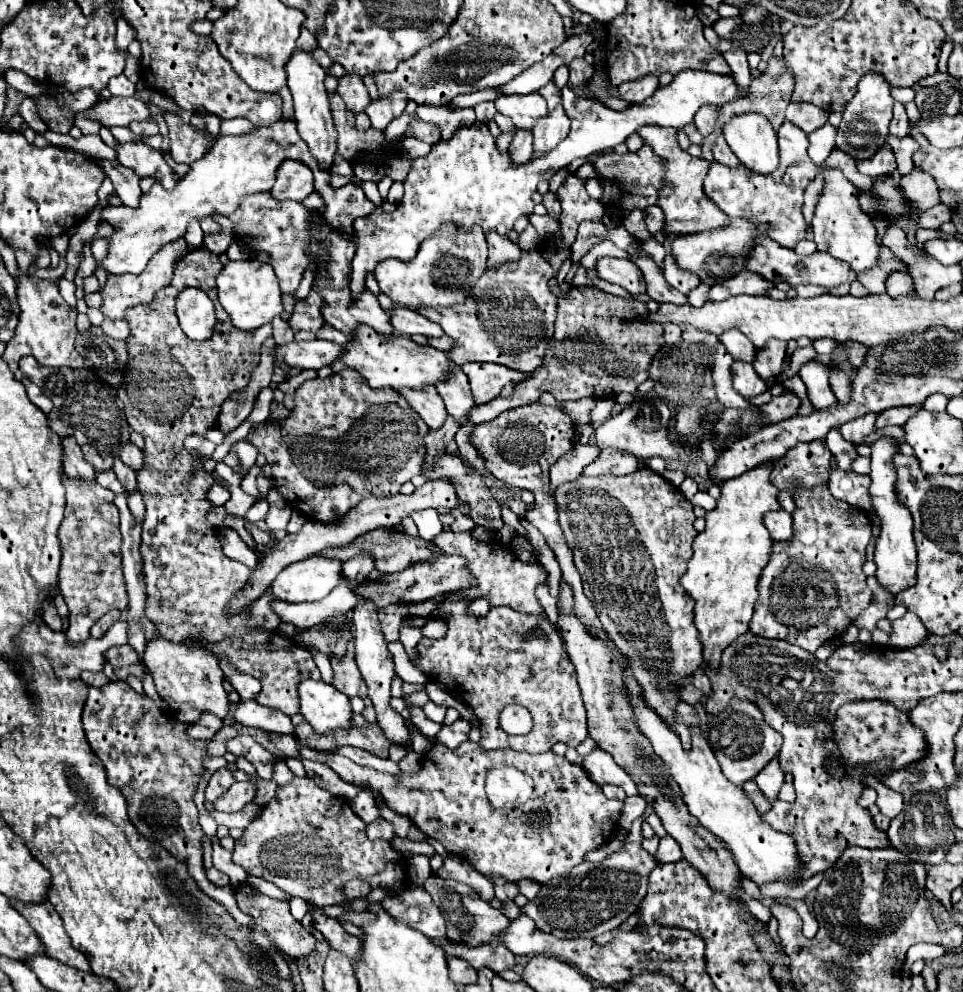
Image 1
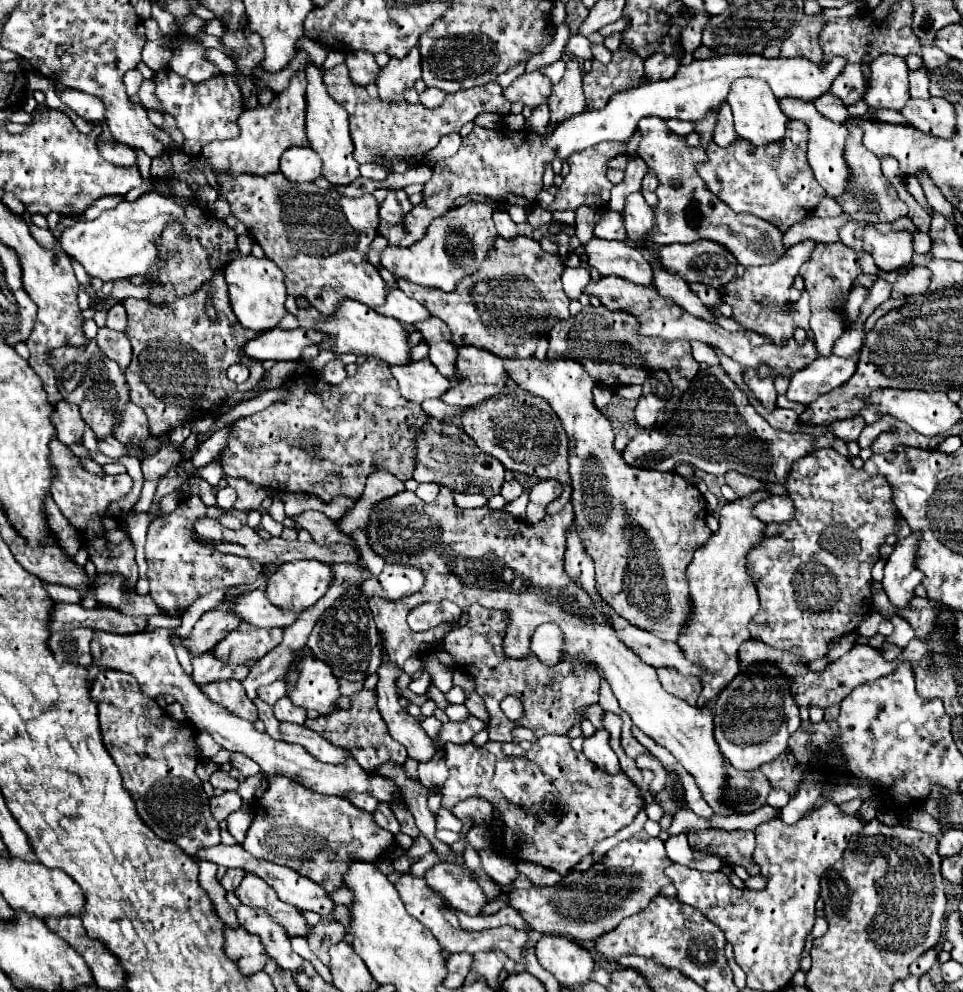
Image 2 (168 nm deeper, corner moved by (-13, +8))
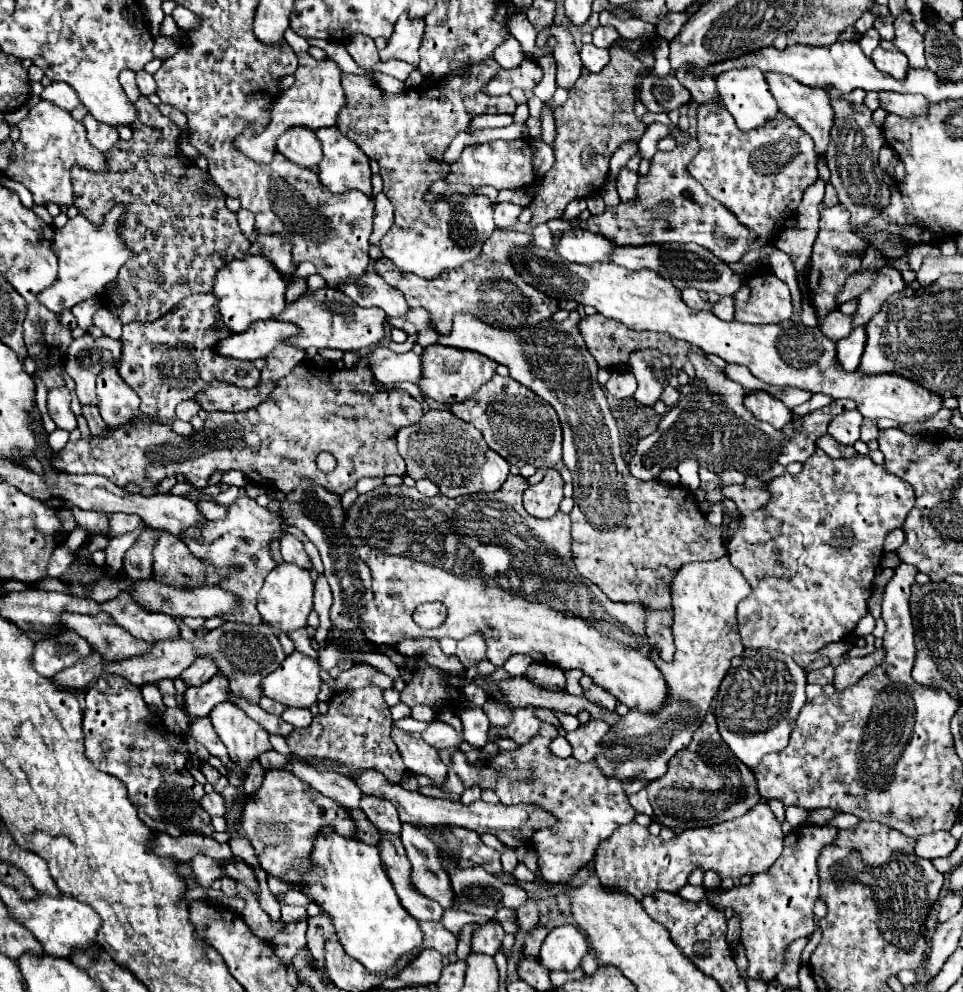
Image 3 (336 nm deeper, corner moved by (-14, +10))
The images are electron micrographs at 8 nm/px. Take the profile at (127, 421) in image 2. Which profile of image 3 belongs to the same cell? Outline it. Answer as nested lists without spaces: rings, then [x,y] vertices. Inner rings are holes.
[[[108,368],[108,372],[100,376],[96,392],[100,396],[100,414],[110,428],[120,428],[140,414],[138,394],[120,380],[116,368]]]

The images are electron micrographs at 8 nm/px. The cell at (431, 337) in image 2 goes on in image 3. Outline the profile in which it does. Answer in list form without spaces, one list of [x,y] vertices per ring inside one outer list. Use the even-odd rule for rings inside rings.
[[[412,308],[412,312],[406,312],[400,318],[388,318],[390,326],[404,330],[408,336],[416,336],[418,344],[428,348],[438,342],[440,334],[436,332],[430,314],[424,308]]]

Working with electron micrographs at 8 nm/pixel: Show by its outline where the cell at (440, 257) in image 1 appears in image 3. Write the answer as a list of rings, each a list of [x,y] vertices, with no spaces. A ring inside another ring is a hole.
[[[488,60],[488,64],[480,68],[480,72],[450,76],[448,80],[438,80],[438,82],[432,82],[430,86],[408,88],[402,94],[384,92],[376,82],[372,82],[370,76],[342,72],[346,106],[338,114],[338,126],[366,152],[368,158],[376,160],[380,166],[380,176],[384,180],[384,194],[394,206],[394,226],[382,238],[380,248],[382,248],[382,254],[404,272],[412,272],[420,278],[432,280],[432,278],[438,278],[442,272],[456,270],[464,262],[470,262],[476,256],[480,256],[482,244],[496,230],[496,224],[492,220],[494,206],[488,200],[488,196],[452,194],[452,196],[446,196],[442,202],[436,202],[434,206],[426,206],[424,194],[426,194],[426,188],[430,186],[430,178],[442,178],[448,174],[448,166],[442,162],[442,156],[448,144],[452,142],[452,138],[458,132],[464,132],[476,114],[514,114],[516,102],[510,96],[492,98],[482,92],[482,88],[498,72],[500,72],[500,64],[496,60]]]

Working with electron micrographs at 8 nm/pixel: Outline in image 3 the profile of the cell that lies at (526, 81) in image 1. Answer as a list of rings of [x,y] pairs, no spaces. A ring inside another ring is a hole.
[[[582,44],[580,48],[580,58],[582,58],[582,64],[590,70],[590,72],[600,72],[608,60],[610,60],[610,54],[606,48],[598,48],[594,44]]]

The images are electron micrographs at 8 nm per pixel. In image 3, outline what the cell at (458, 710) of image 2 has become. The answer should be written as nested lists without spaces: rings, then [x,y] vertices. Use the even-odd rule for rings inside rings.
[[[464,704],[460,710],[460,720],[462,720],[462,734],[464,740],[468,744],[472,744],[474,748],[482,748],[488,742],[488,730],[490,730],[490,722],[486,718],[486,714],[470,704]]]

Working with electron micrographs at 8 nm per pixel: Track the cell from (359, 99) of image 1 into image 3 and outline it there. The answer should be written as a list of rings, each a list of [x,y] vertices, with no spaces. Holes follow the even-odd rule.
[[[354,36],[346,48],[354,58],[354,62],[368,72],[372,72],[372,68],[380,62],[374,40],[368,40],[368,36]]]

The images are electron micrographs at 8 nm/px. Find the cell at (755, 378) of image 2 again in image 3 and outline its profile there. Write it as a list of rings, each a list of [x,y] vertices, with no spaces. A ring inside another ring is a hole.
[[[754,390],[744,398],[744,404],[748,406],[748,410],[752,410],[756,414],[758,420],[770,422],[776,428],[784,428],[786,424],[792,422],[792,412],[776,398],[772,398],[768,392],[764,390]]]

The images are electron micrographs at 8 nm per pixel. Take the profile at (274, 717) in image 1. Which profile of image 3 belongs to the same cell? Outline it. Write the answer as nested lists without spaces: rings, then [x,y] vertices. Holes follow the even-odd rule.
[[[286,708],[282,718],[286,722],[290,722],[292,726],[296,726],[296,728],[304,728],[304,726],[308,726],[312,722],[310,710],[304,710],[304,708]]]

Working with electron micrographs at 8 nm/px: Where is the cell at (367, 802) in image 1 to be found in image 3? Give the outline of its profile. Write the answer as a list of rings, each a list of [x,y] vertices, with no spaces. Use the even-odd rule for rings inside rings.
[[[292,762],[290,772],[294,776],[300,776],[300,780],[312,784],[312,788],[316,788],[318,792],[322,790],[324,796],[338,800],[346,808],[360,808],[362,790],[350,778],[344,778],[338,774],[320,774],[314,768],[308,768],[306,764],[300,764],[300,762],[296,764]]]

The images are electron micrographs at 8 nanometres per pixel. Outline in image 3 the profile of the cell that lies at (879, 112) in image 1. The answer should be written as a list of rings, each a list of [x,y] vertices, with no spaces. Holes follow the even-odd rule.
[[[876,48],[872,52],[872,62],[880,72],[888,72],[896,80],[906,80],[906,70],[908,70],[908,60],[904,60],[904,54],[900,50],[884,50]]]

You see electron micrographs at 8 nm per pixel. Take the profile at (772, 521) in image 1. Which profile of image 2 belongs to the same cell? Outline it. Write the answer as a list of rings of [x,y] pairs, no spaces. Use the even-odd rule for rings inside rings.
[[[771,496],[763,502],[757,502],[753,514],[765,524],[767,522],[787,522],[789,518],[795,516],[795,508],[787,496]]]

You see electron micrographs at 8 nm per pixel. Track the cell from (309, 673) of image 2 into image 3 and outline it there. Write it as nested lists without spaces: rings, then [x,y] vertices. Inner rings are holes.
[[[292,652],[276,672],[264,678],[262,694],[286,706],[310,708],[318,702],[320,686],[320,664],[302,652]]]

